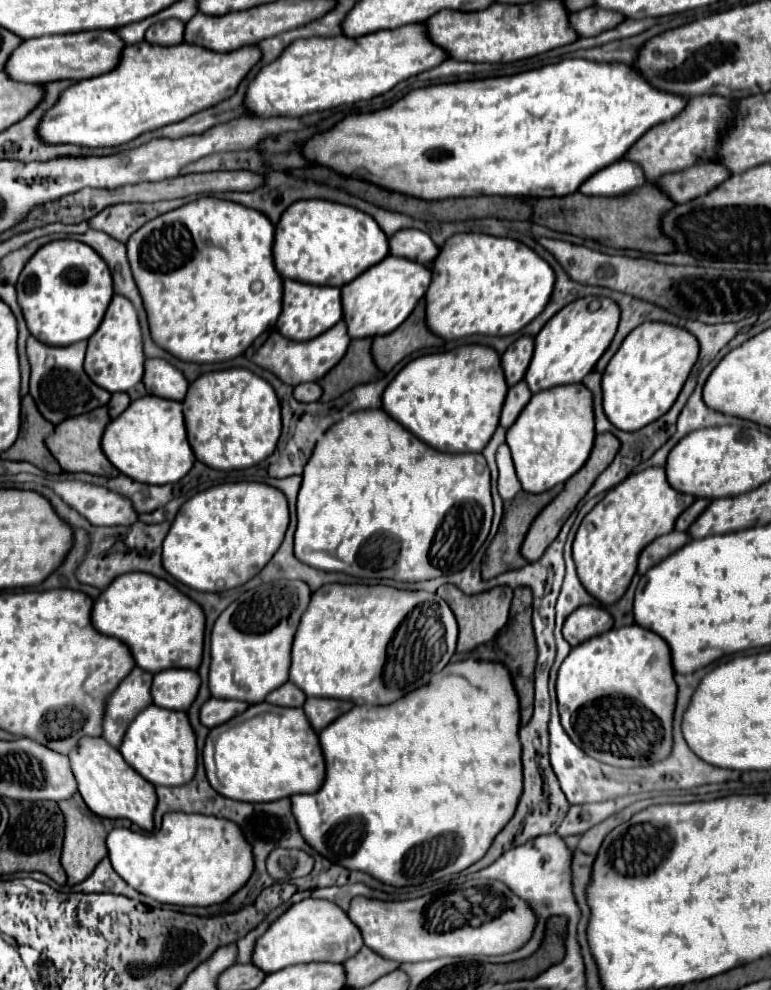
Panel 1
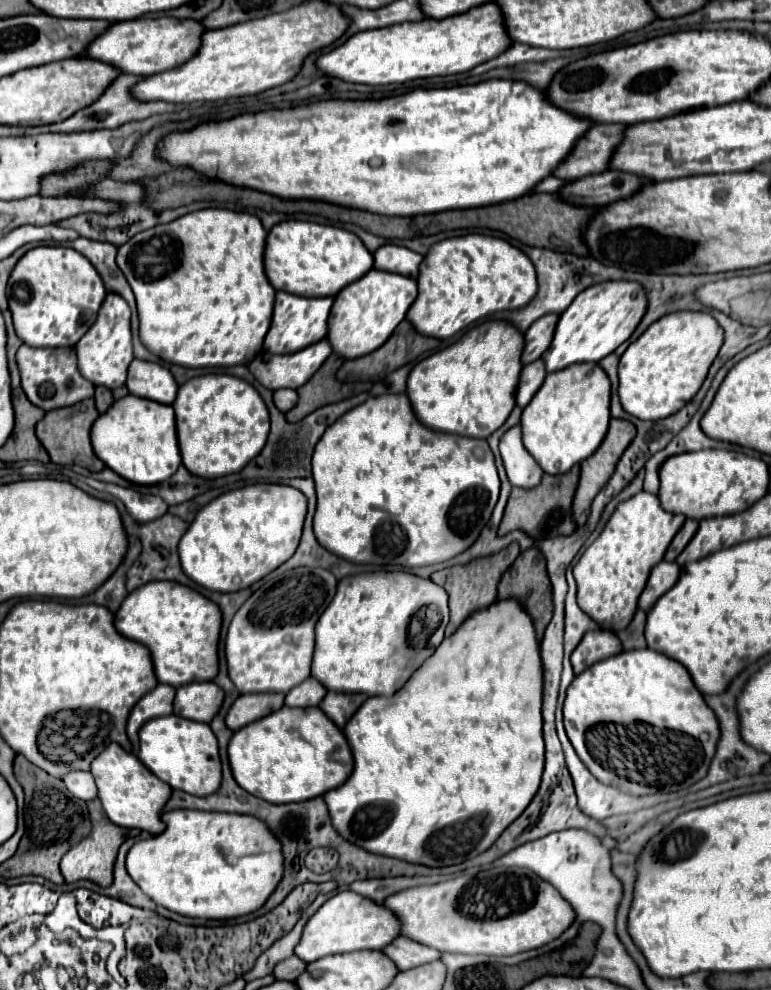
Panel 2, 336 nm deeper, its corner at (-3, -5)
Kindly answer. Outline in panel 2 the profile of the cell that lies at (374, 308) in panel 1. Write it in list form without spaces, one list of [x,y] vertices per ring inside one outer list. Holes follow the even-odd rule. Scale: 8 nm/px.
[[[374,268],[364,274],[364,278],[348,284],[340,294],[336,294],[332,314],[328,316],[326,338],[334,354],[342,356],[344,360],[352,360],[380,348],[394,328],[404,320],[410,304],[416,300],[416,294],[416,280]]]

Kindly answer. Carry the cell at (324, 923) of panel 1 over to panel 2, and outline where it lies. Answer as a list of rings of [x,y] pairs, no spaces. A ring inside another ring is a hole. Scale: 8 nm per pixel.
[[[344,890],[334,894],[330,900],[324,902],[324,906],[308,920],[302,940],[296,946],[296,956],[304,962],[314,962],[322,956],[340,954],[340,952],[352,952],[352,950],[382,950],[400,936],[400,918],[392,914],[384,904],[368,902],[366,898],[360,898],[360,894],[352,890]]]

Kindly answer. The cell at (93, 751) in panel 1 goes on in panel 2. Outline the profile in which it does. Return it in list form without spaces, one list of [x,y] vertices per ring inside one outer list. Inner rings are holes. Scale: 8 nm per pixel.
[[[110,744],[94,762],[92,774],[98,784],[98,798],[102,800],[106,816],[122,828],[138,828],[150,834],[160,834],[166,826],[162,822],[162,808],[168,802],[172,788],[154,776],[138,756],[126,752],[120,744]]]

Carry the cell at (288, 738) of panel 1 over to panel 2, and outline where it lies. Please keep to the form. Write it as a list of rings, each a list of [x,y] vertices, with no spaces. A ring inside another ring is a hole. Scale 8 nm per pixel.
[[[282,706],[238,732],[228,744],[236,782],[250,794],[272,802],[304,802],[340,786],[354,770],[352,750],[344,732],[320,708]]]

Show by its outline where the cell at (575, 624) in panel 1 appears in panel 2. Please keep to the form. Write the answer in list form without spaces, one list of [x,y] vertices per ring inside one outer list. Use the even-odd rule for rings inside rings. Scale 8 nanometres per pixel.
[[[598,630],[598,632],[588,632],[580,646],[572,652],[572,668],[576,674],[584,672],[586,666],[592,666],[604,658],[616,656],[622,652],[622,644],[618,636],[610,630]]]

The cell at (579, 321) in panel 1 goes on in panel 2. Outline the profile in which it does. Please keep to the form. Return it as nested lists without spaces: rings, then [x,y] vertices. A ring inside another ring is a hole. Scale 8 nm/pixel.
[[[610,280],[606,284],[594,284],[586,288],[574,298],[574,302],[566,312],[562,312],[558,320],[554,340],[542,356],[546,370],[556,372],[578,362],[600,362],[632,336],[642,316],[646,314],[646,306],[646,292],[638,282]]]

